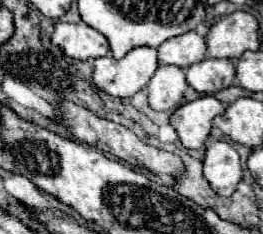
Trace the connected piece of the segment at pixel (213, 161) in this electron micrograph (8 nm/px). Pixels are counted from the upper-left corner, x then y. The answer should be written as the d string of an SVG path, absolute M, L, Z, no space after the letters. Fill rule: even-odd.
M214 141L206 149L204 157L204 177L212 191L220 197L230 197L242 179L240 155L226 141Z

